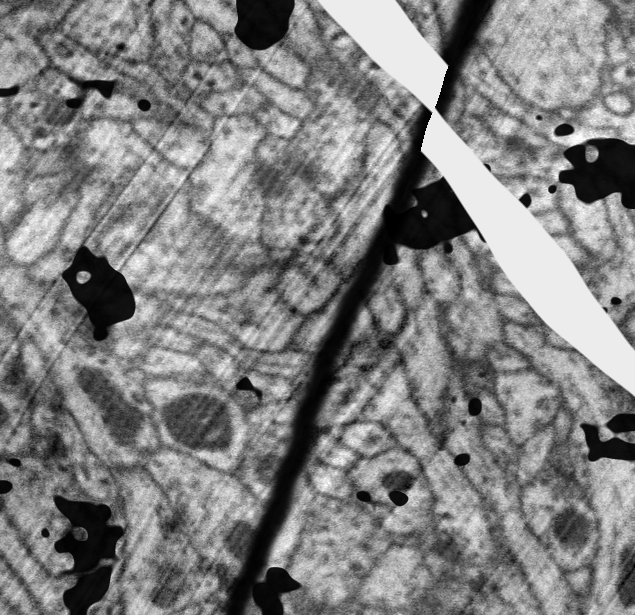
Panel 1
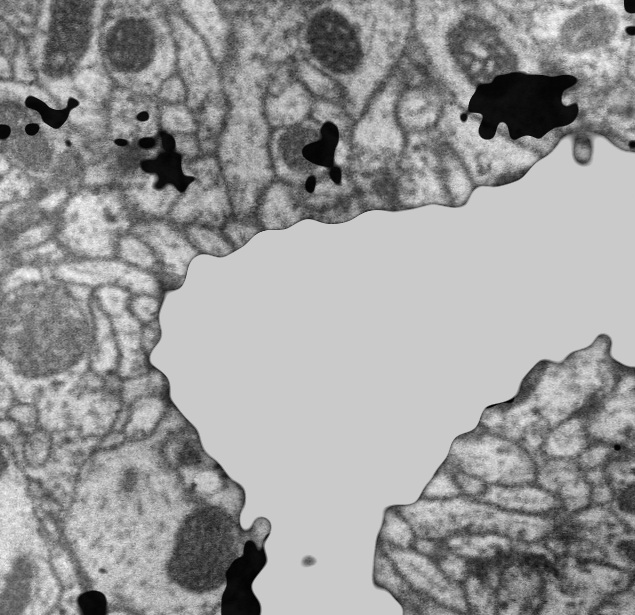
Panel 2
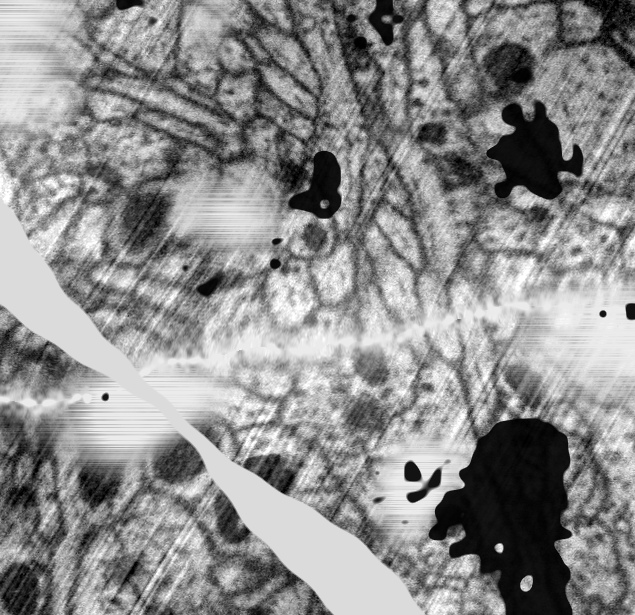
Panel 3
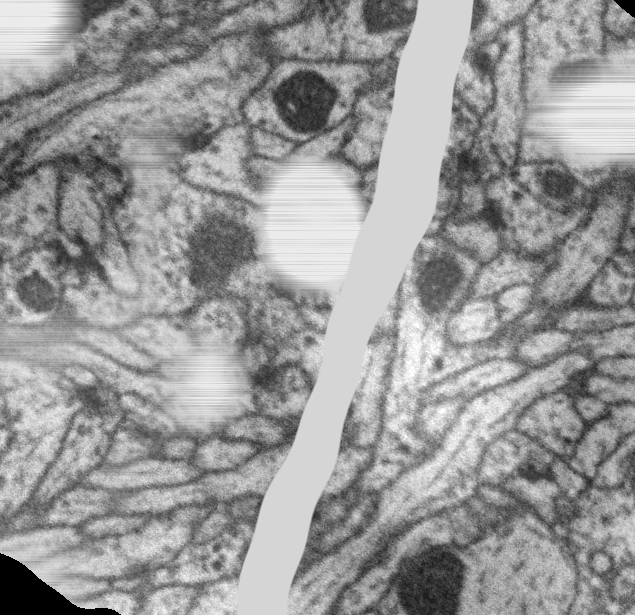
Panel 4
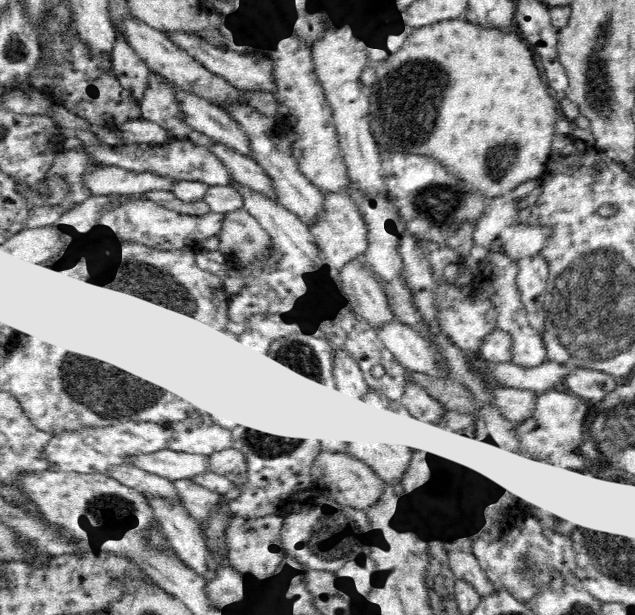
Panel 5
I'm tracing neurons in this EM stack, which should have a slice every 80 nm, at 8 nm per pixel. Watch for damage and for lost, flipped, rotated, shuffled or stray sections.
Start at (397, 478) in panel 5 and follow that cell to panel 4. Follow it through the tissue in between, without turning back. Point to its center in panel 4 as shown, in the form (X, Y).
(515, 301)

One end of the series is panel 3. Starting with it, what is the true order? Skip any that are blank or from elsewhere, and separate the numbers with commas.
3, 1, 4, 2, 5

